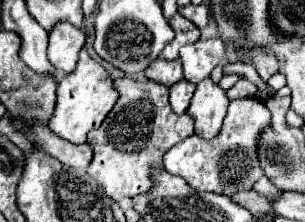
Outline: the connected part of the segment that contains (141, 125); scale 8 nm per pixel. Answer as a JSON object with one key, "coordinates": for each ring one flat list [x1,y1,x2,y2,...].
{"coordinates":[[133,78,115,80,119,100,103,120,101,128,91,130,87,142,93,148,93,162,87,166,87,174,103,186,105,194,119,202,121,198,133,198,151,190,151,168,163,168,163,156,175,144,191,136,193,116,175,114,169,106,169,88,157,82,137,82]]}

